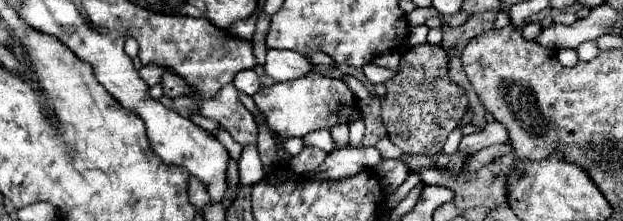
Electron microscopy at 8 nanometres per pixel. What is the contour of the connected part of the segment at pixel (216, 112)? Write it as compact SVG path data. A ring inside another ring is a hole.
M227 84L219 94L201 104L201 114L217 118L219 124L229 132L241 146L257 142L257 124L253 114L241 104L239 92L233 84Z

